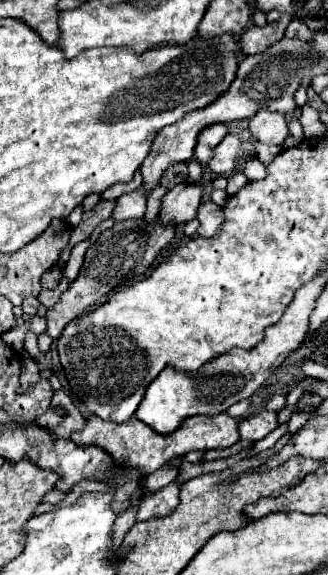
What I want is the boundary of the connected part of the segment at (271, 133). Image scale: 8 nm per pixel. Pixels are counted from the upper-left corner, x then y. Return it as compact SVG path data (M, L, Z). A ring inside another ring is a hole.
M259 111L255 117L251 117L249 131L255 141L267 145L283 145L283 141L289 135L285 115L269 113L269 111Z

